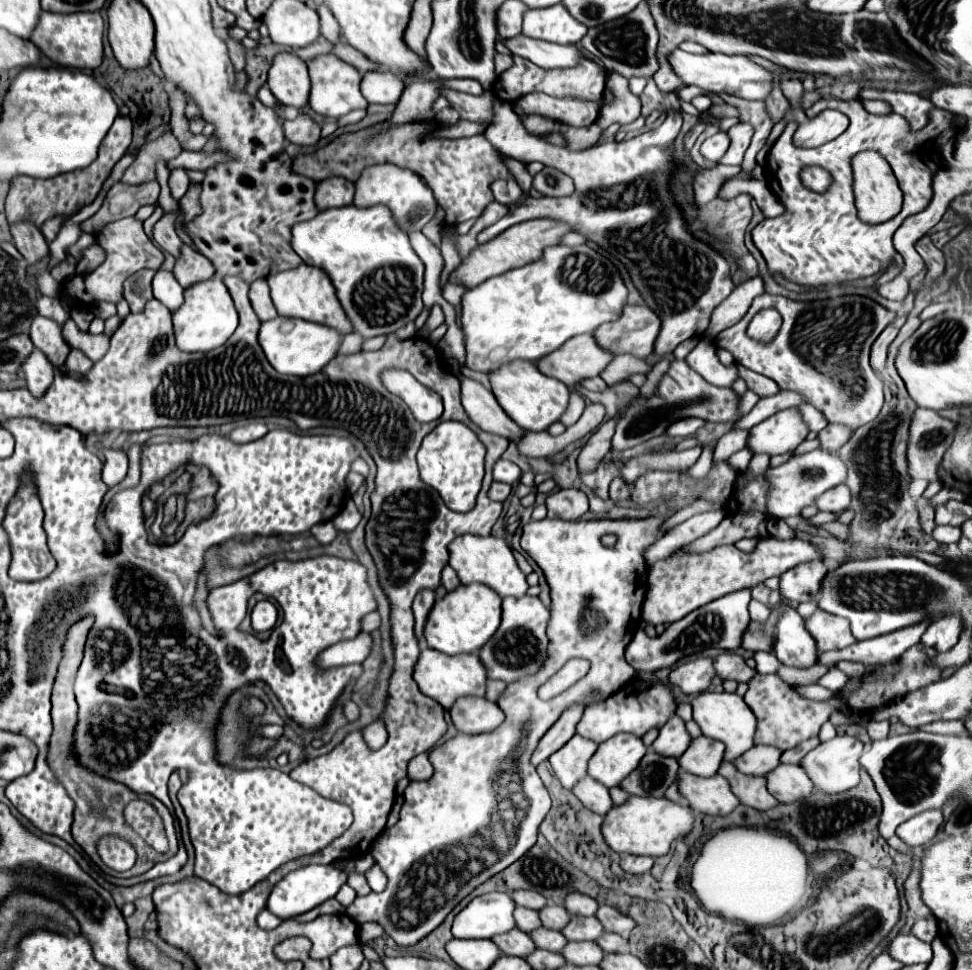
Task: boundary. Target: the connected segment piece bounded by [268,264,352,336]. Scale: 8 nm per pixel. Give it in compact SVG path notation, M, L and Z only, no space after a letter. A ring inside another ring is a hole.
M300 264L294 270L286 270L286 272L278 272L276 276L268 276L268 286L272 292L272 302L280 316L318 322L318 324L334 328L342 336L352 332L352 324L338 302L334 284L330 282L328 274L324 270L308 266L308 264Z

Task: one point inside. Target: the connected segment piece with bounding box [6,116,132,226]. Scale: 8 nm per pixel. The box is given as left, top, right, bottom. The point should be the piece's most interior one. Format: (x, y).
(33, 199)

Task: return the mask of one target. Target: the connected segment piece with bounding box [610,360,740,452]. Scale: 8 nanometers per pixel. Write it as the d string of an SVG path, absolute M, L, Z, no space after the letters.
M674 360L670 370L664 374L664 378L658 384L658 392L652 398L634 398L626 408L622 408L622 418L616 426L616 434L612 438L610 452L620 452L632 446L638 446L650 438L656 438L666 432L666 428L688 416L696 416L708 422L738 422L738 406L740 398L734 394L732 388L718 388L708 384L700 374L696 374L684 360Z

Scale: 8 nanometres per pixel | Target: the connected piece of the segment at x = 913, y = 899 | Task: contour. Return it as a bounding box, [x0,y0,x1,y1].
[904,866,934,918]

